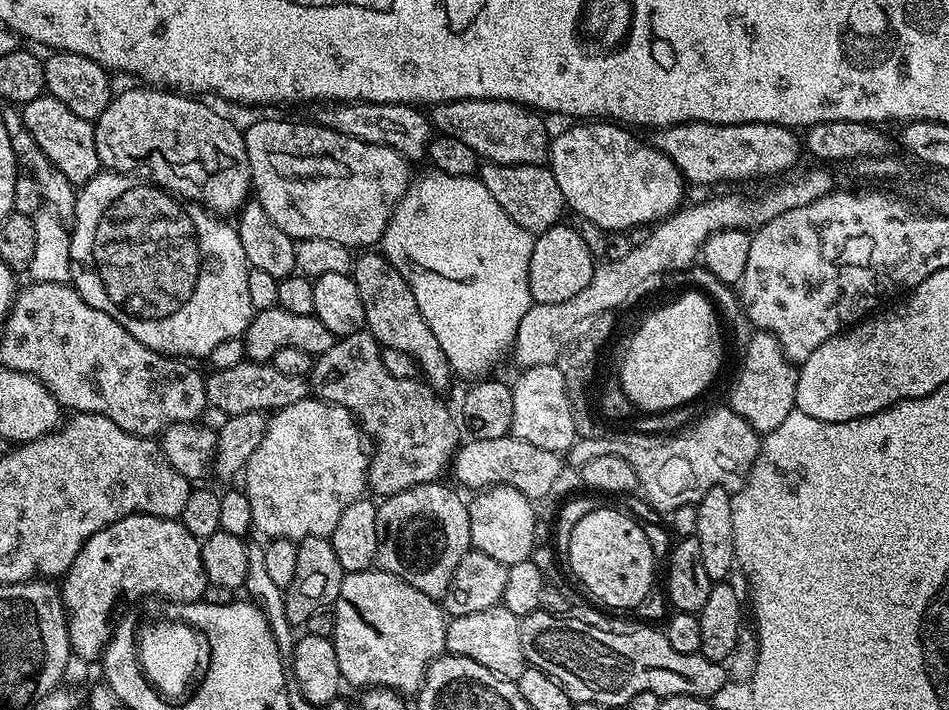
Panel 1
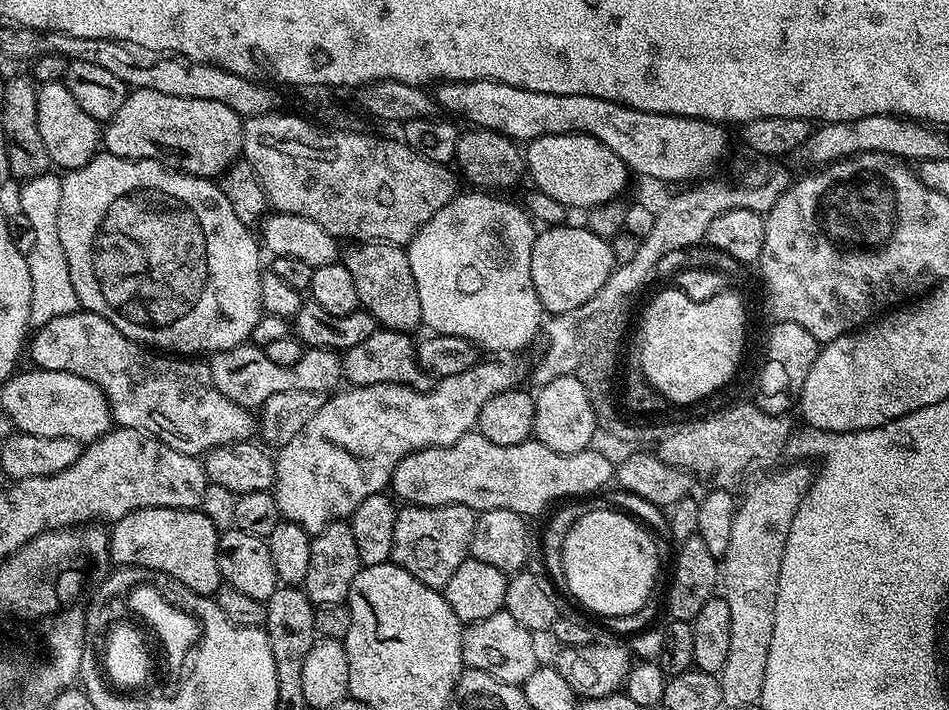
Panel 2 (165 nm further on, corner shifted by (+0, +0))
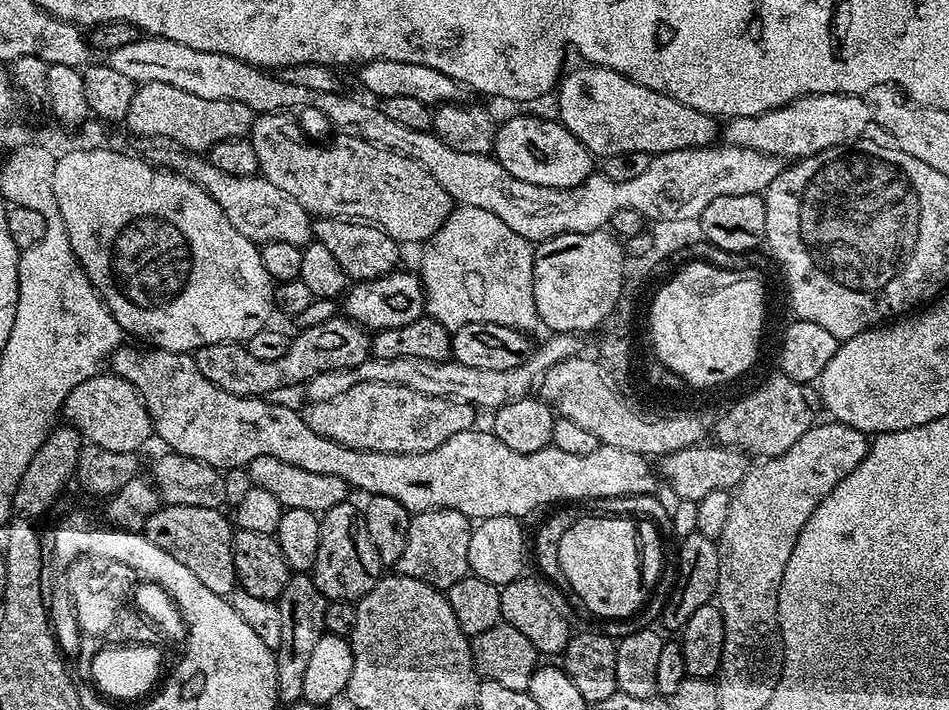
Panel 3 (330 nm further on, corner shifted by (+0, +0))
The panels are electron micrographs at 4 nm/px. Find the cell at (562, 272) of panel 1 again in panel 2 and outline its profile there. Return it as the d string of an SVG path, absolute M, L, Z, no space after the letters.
M548 226L537 231L536 241L530 250L530 278L534 278L534 290L538 294L545 313L548 314L578 310L578 306L582 306L582 302L590 302L590 298L594 298L594 294L598 294L598 290L602 290L606 278L610 278L612 269L617 265L609 241L598 238L598 234L594 234L589 228L568 227Z

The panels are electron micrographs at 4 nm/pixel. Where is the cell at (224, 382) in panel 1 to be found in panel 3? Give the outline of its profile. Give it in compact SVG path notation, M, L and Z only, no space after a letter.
M338 314L333 320L318 322L318 326L299 329L295 334L297 336L291 337L286 354L282 354L282 358L274 358L274 362L254 358L254 354L250 354L243 343L233 342L196 349L196 365L205 378L214 382L214 386L230 394L268 398L273 395L271 392L280 392L295 384L307 385L314 374L322 374L326 370L346 370L370 359L372 341L369 333L355 320L349 320L343 315Z

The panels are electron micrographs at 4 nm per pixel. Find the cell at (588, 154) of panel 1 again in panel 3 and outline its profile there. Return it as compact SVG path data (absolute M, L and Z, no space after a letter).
M512 116L505 124L503 121L496 129L494 155L514 178L534 182L534 186L573 188L594 172L592 153L556 118L543 120L540 116Z

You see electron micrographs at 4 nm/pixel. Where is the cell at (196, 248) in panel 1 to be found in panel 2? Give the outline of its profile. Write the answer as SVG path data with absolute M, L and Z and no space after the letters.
M101 151L86 166L73 168L63 173L62 202L58 202L58 238L62 238L62 250L66 250L66 262L70 266L70 282L74 282L74 294L78 294L80 308L109 320L126 338L141 346L151 346L168 354L211 354L230 350L245 343L251 337L254 326L258 326L264 312L262 306L262 282L260 274L261 245L253 229L234 214L226 194L219 183L203 176L191 176L188 172L169 170L158 160L127 160Z

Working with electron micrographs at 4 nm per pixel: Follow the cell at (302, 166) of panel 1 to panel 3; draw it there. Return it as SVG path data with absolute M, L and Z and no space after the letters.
M278 112L257 115L252 121L250 139L254 154L258 154L259 175L274 182L278 190L290 194L290 198L294 198L294 202L298 202L298 206L305 208L313 217L333 216L336 220L375 224L404 246L431 240L442 222L446 222L454 207L453 198L442 186L438 186L438 182L434 182L426 169L418 166L418 162L353 136L337 135L333 144L311 144L290 117Z

